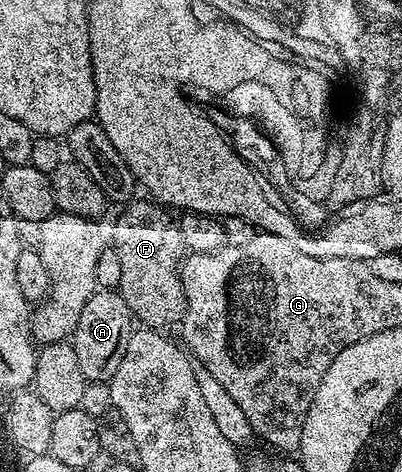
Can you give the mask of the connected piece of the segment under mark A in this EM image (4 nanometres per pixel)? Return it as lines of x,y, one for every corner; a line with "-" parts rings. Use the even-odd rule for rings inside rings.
99,289
96,290
93,297
89,297
89,305
85,305
85,309
81,309
81,318
77,321
77,329
73,336
81,370
84,371
89,383
111,382
113,373
117,373
117,369
125,357
125,345
129,345
132,330
131,310
119,296
118,290

